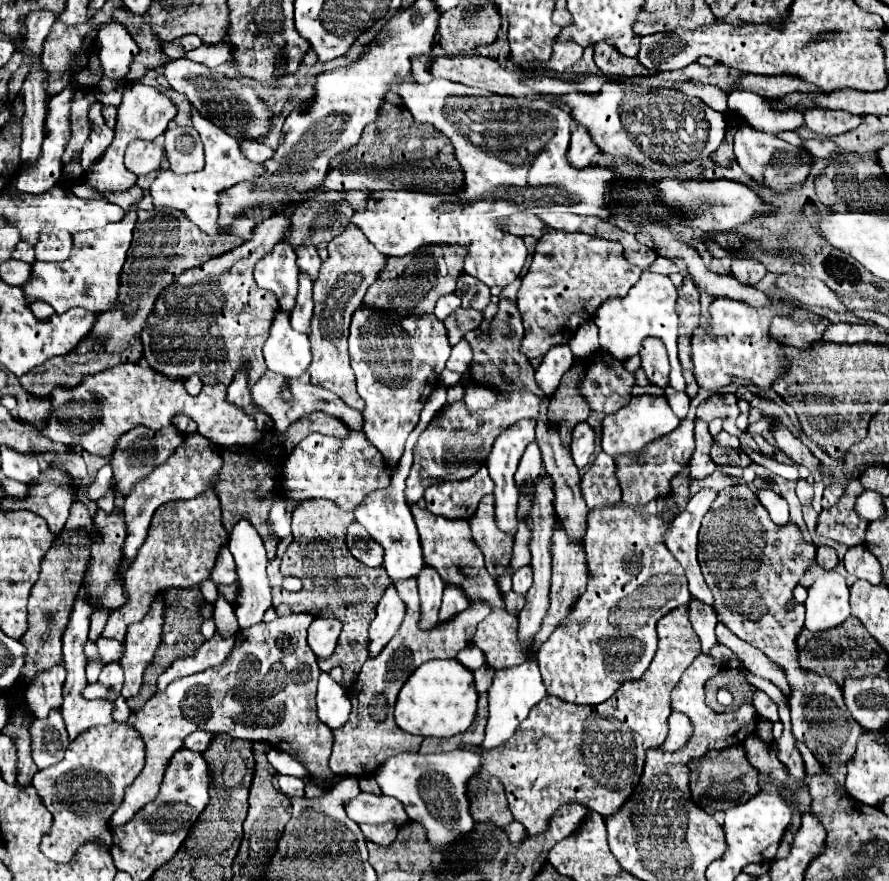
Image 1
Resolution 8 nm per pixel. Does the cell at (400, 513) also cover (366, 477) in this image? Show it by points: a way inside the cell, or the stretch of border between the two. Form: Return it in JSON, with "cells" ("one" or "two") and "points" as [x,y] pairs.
{"cells":"two","points":[[353,512],[364,501],[364,498],[368,494],[370,494],[370,492],[388,487],[389,483],[391,482],[391,477]]}

